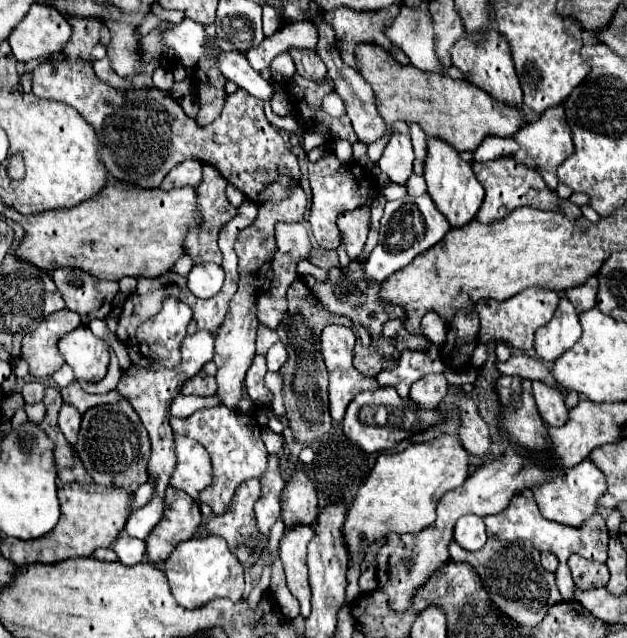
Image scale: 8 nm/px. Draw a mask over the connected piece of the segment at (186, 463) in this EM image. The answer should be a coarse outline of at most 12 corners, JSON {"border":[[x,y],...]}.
{"border":[[175,434],[177,464],[169,484],[197,500],[211,482],[209,454]]}

